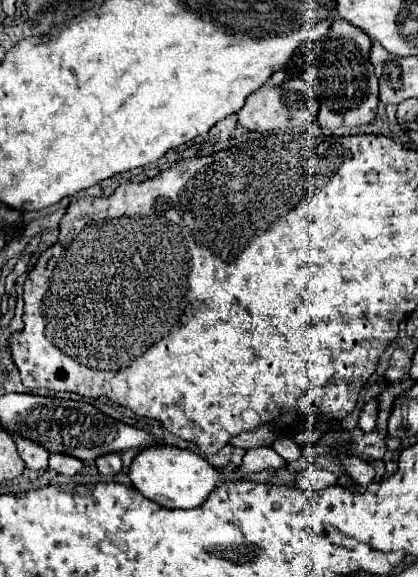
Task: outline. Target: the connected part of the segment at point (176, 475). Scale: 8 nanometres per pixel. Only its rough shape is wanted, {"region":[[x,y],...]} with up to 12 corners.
{"region":[[147,447],[129,479],[169,509],[199,507],[221,475],[201,455]]}

